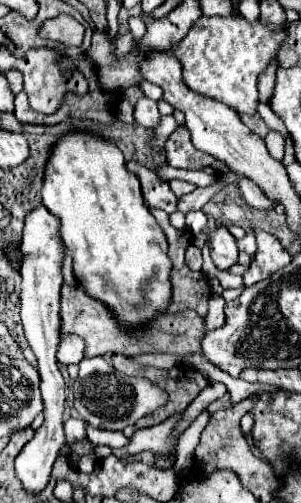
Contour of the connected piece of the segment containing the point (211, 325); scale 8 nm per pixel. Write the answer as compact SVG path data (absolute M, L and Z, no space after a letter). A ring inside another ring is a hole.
M211 295L208 301L208 314L204 318L204 328L206 332L210 332L222 324L224 324L224 298Z

